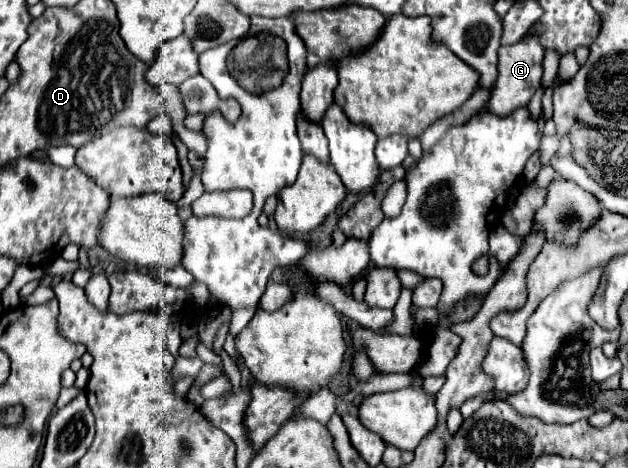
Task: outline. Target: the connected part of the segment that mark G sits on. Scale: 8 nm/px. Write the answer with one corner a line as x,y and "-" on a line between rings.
529,34
523,40
519,40
517,44
511,46
501,46
499,48
499,78
493,86
493,96
487,104
487,108
491,112
497,112
501,116
527,106
531,96
535,94
535,90
539,90
539,94
545,92
541,84
541,76
543,76
543,56
545,56
545,48
539,42
537,34

